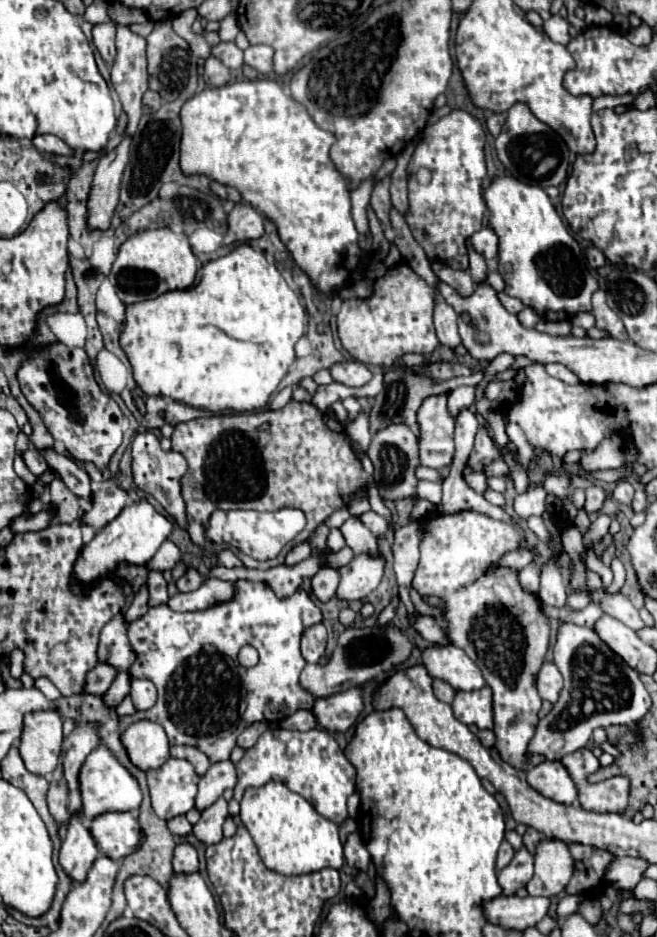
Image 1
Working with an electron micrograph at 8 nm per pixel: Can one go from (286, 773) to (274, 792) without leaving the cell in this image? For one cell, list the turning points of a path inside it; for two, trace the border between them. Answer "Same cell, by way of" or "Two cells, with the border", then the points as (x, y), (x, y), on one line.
Two cells, with the border (247, 790), (249, 787), (262, 787), (269, 783), (269, 781), (278, 781), (284, 783), (291, 791), (299, 793), (304, 798)

